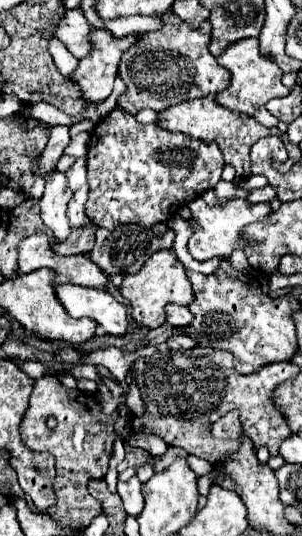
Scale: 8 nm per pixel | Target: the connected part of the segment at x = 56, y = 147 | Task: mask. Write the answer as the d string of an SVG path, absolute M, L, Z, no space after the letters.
M53 126L51 128L51 136L49 136L49 142L45 146L45 150L41 152L41 160L35 164L33 172L37 176L41 176L43 180L55 172L55 166L57 166L57 160L61 158L65 146L69 144L71 136L69 136L69 128L67 126Z

